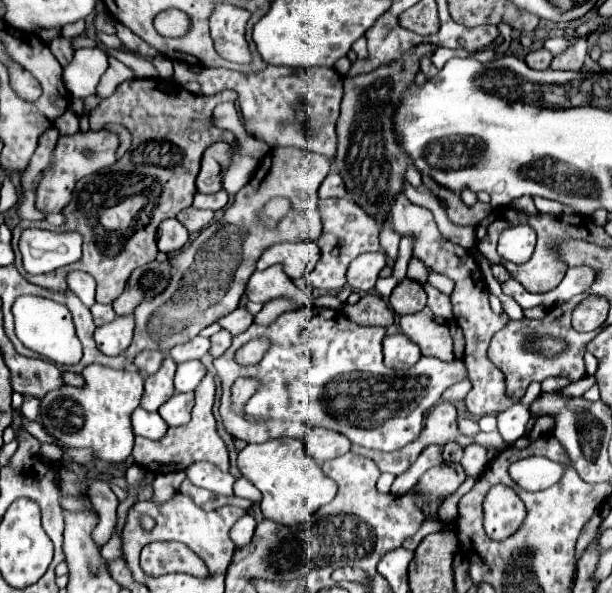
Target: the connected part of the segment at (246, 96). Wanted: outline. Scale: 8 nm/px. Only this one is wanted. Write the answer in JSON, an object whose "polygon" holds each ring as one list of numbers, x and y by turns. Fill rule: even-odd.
{"polygon":[[174,61,174,77,180,85,198,83,202,95,216,95,222,89,234,89,240,99,240,111,244,117,246,131,256,139,266,141,272,149,296,145,300,149,316,151,334,159,334,125,340,113,338,109,342,99,342,79,334,69,292,69,268,65,262,73,256,75,242,75,228,69,202,69,200,73,192,73,190,69,186,69,184,63],[306,107,310,107,312,113,308,113]]}

